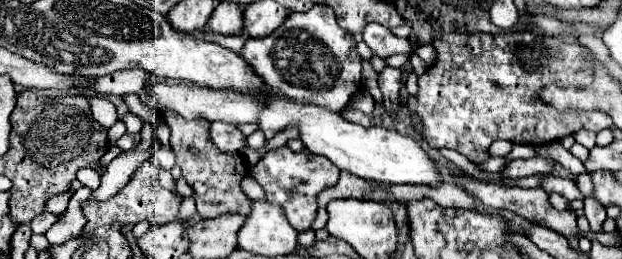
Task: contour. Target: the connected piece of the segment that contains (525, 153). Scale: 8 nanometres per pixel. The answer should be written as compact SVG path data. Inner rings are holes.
M514 144L511 152L508 155L510 156L505 158L505 166L503 166L503 168L507 168L507 164L509 164L511 160L517 158L532 158L533 156L536 156L536 153L534 146Z

